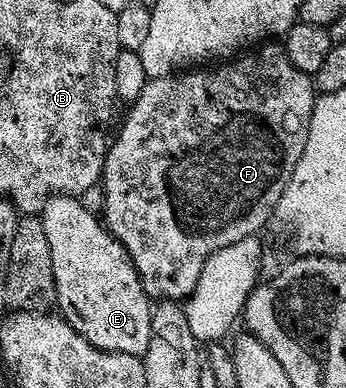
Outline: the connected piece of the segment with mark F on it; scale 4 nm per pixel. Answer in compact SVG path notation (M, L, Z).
M269 41L232 61L222 62L212 69L190 69L184 73L150 79L143 85L143 93L128 108L129 116L121 127L121 132L109 144L105 155L103 172L103 222L109 232L124 245L135 269L141 278L141 284L150 300L185 301L188 300L199 281L204 263L216 251L234 245L244 238L258 234L261 226L270 222L273 210L277 208L283 189L299 161L303 157L303 145L307 145L309 122L315 102L315 84L312 78L291 63L284 46L277 41Z

